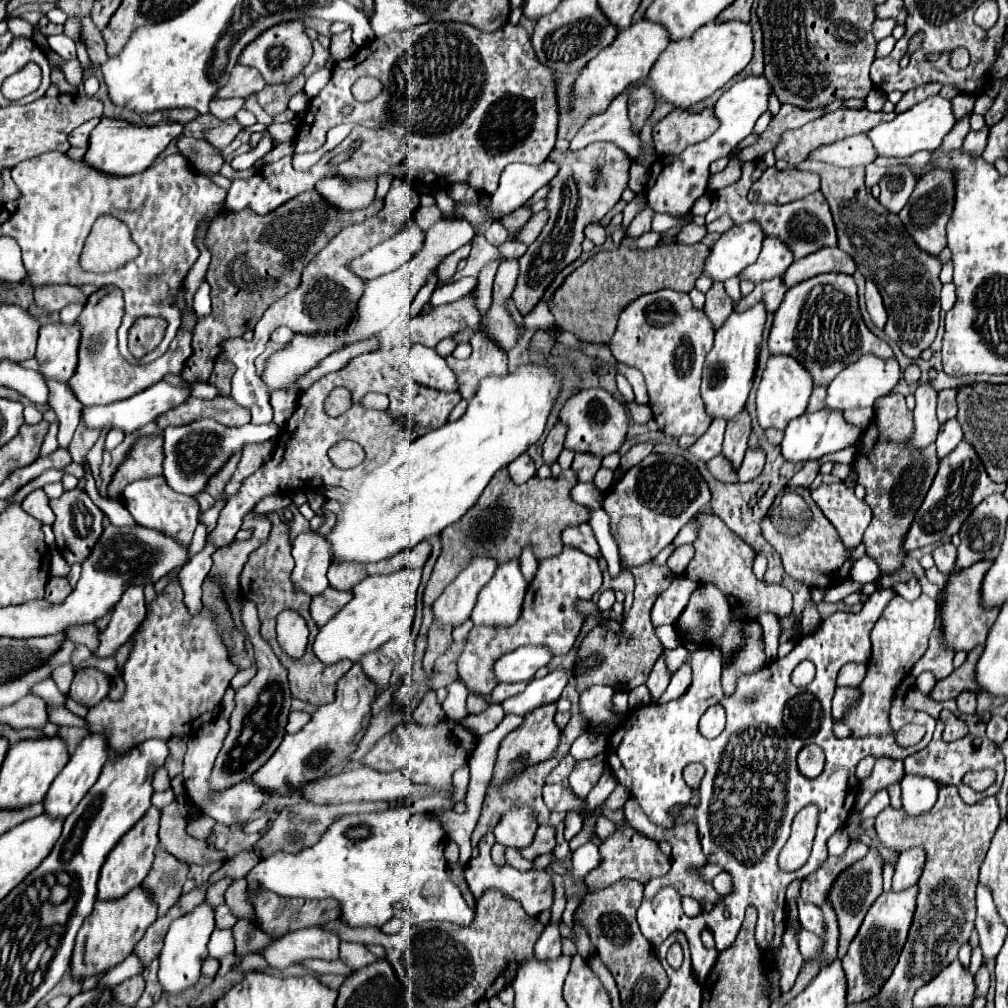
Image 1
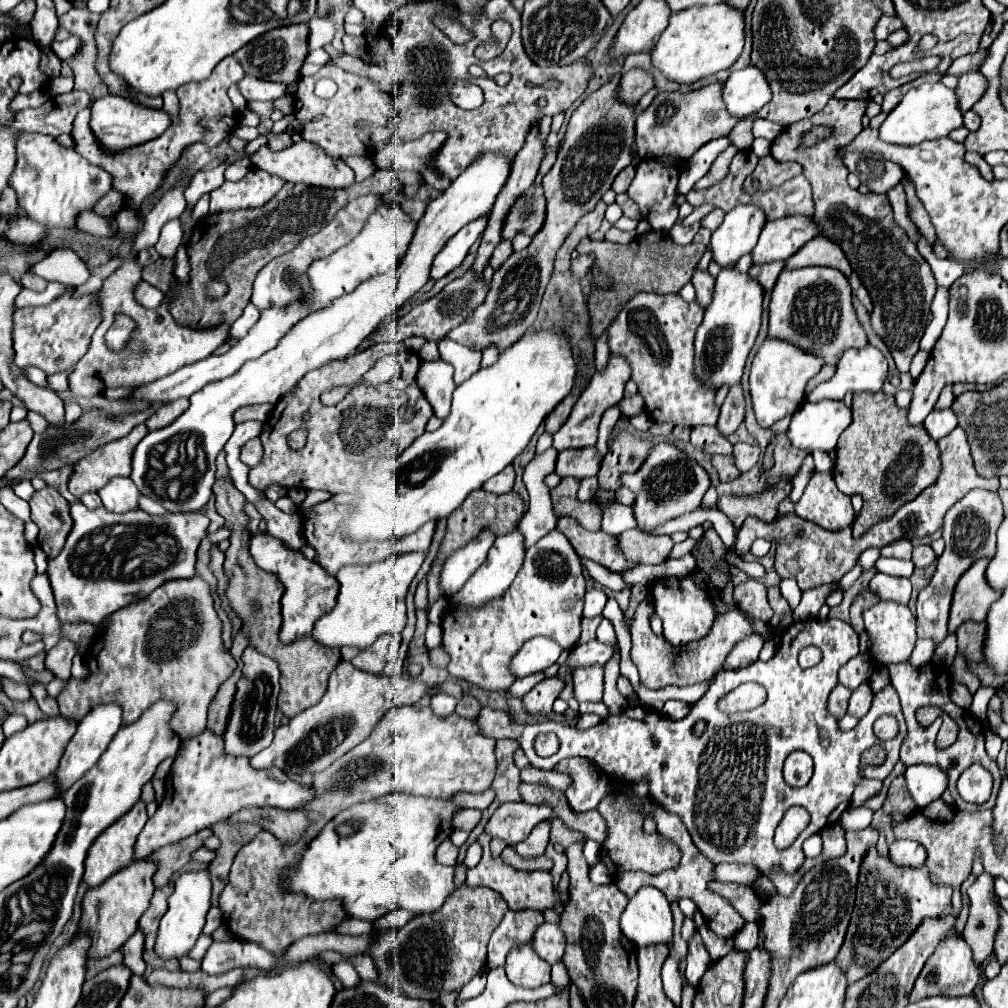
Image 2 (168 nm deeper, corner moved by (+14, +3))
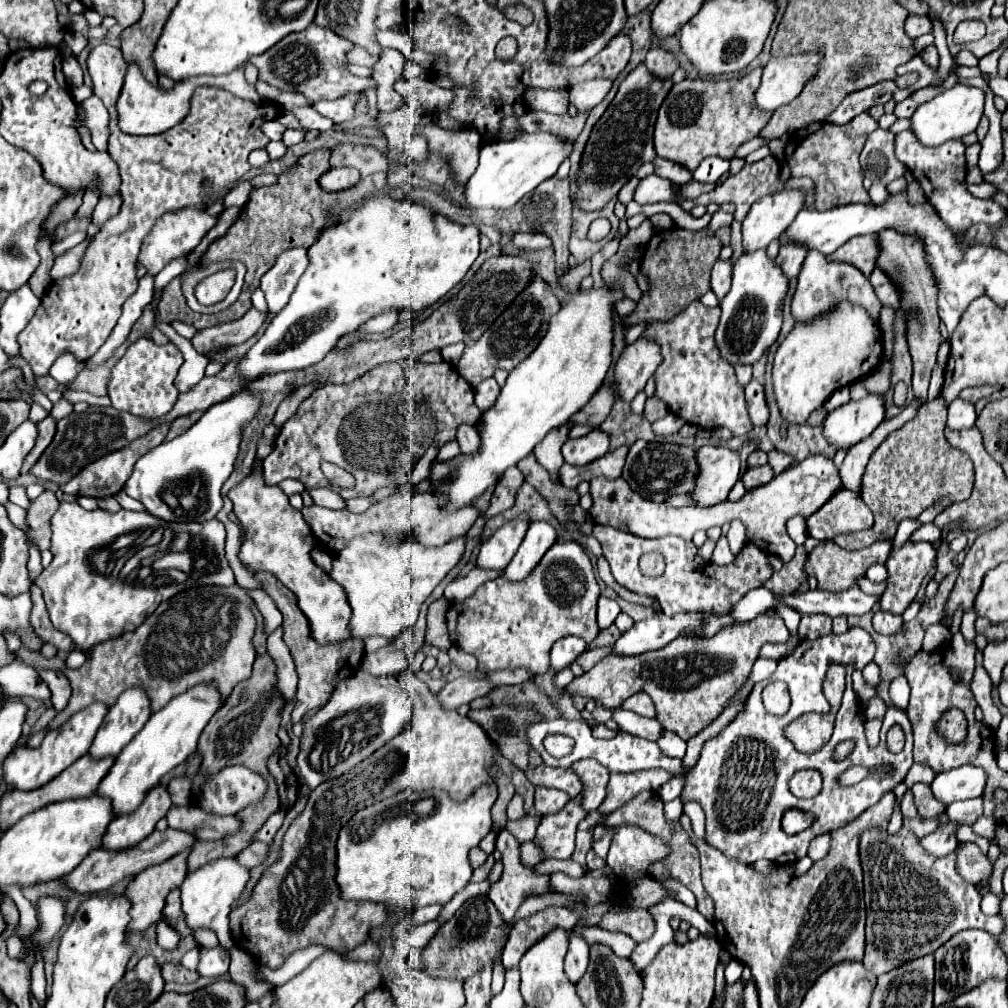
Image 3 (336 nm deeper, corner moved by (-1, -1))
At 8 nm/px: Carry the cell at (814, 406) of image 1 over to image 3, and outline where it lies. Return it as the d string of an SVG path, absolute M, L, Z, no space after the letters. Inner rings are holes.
M884 360L884 364L880 366L880 370L876 370L872 376L862 378L862 386L868 392L886 394L886 390L890 388L890 376L892 376L892 362L890 360Z

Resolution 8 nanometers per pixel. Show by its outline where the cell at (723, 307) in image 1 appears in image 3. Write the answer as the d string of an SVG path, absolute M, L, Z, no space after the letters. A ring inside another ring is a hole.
M716 260L712 268L712 292L718 296L718 300L722 300L728 294L730 276L732 276L730 260Z

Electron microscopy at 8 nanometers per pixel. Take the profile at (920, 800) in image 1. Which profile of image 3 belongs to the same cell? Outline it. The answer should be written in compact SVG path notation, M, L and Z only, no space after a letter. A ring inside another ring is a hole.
M966 764L948 772L940 772L932 782L932 792L940 802L948 806L956 800L980 798L984 794L986 780L988 774L982 768Z

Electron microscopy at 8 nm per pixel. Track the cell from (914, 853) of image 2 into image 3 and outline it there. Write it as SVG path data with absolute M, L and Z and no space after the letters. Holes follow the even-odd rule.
M948 820L946 824L938 826L932 834L928 834L928 836L924 836L924 838L920 840L922 848L924 848L926 852L930 852L932 856L938 856L938 858L940 858L940 856L948 856L948 854L954 852L956 846L958 846L956 830L958 830L960 824L962 824L962 822Z

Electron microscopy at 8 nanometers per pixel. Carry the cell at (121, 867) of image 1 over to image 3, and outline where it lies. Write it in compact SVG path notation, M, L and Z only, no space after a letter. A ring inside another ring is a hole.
M162 784L154 786L146 792L140 808L136 808L130 814L118 816L110 822L108 832L104 836L104 848L122 850L148 838L154 832L156 822L166 816L170 806L172 800L168 788Z

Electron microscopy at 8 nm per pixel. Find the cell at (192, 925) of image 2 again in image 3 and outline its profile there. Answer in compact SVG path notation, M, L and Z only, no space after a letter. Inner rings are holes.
M218 858L218 860L212 860L208 864L200 866L192 874L188 874L180 886L182 908L186 914L188 926L192 930L196 930L200 926L212 928L219 938L220 945L227 950L232 948L234 942L230 936L230 928L228 928L228 914L232 910L232 904L242 896L248 880L250 880L250 870L246 866L242 866L236 858Z

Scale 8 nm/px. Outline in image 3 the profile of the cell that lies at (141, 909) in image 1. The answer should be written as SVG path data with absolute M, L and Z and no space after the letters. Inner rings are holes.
M184 850L180 852L178 856L172 856L168 858L166 862L162 864L156 864L156 866L150 866L146 868L144 872L140 872L126 888L128 892L128 898L132 902L132 908L130 908L130 916L132 916L132 922L128 924L128 930L130 932L142 932L146 930L148 926L156 924L162 916L162 910L164 910L164 900L168 896L168 892L172 888L178 888L182 882L184 882L184 876L188 874L188 866L186 866L186 860L188 860L188 854L190 850Z

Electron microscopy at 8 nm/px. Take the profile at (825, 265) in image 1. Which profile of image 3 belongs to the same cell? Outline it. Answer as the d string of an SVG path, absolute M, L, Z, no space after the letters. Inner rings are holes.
M868 234L868 236L856 236L856 238L848 240L844 246L840 246L828 258L838 260L838 262L848 262L848 264L856 266L858 270L862 270L866 276L870 276L874 266L876 266L878 256L880 256L878 236Z

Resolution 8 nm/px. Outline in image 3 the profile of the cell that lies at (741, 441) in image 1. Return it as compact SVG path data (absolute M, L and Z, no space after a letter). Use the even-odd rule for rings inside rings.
M752 380L746 386L746 404L748 404L748 412L752 416L752 424L754 426L764 426L768 422L770 410L766 404L766 394L764 394L764 386L756 380Z

